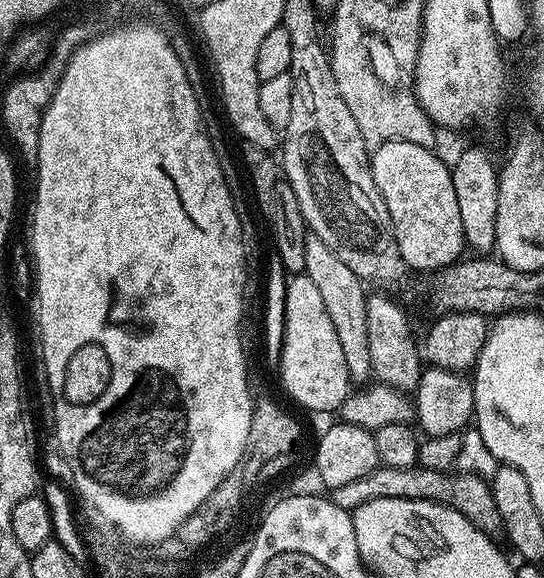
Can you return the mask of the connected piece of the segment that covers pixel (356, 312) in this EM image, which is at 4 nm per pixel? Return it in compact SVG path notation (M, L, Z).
M309 235L306 239L306 262L304 272L318 286L322 294L322 303L326 305L326 314L330 314L330 322L334 322L334 330L338 330L338 342L342 345L342 354L346 358L346 370L349 381L356 386L364 386L373 379L372 362L370 356L370 338L368 337L368 318L366 308L368 306L368 296L364 288L365 281L360 279L326 242L322 242L314 235Z

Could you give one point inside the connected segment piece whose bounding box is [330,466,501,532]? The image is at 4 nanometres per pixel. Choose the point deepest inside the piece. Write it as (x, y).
(471, 495)

